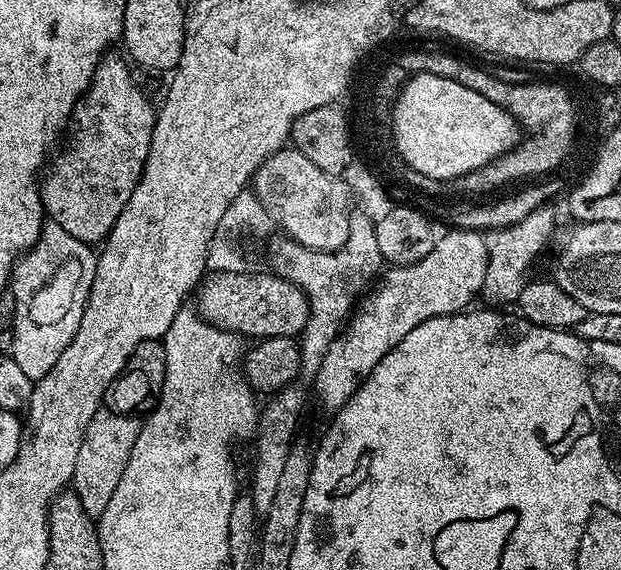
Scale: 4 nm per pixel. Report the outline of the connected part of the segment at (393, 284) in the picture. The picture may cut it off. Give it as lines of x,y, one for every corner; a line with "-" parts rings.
447,229
444,235
442,232
433,249
429,249
421,261
392,266
391,272
382,276
383,284
379,288
376,286
356,306
349,322
329,345
319,372
313,376
315,391
328,407
328,412
334,413
344,407
369,373
377,369
381,357
385,357
405,333
417,329
421,321
466,312
471,305
467,303
480,298
486,268
487,250
483,235
478,230
456,229

